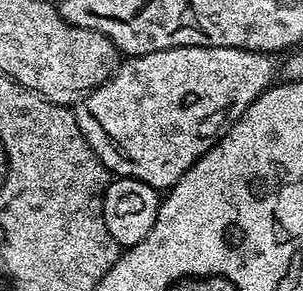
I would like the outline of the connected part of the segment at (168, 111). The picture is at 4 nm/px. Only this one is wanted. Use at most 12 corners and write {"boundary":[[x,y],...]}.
{"boundary":[[269,53],[127,57],[73,109],[115,177],[169,190],[277,77]]}

